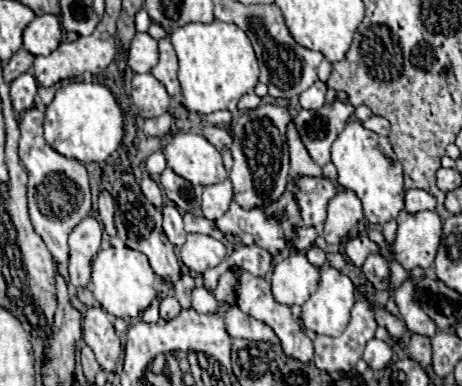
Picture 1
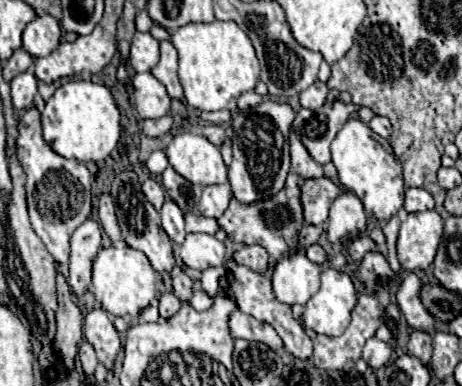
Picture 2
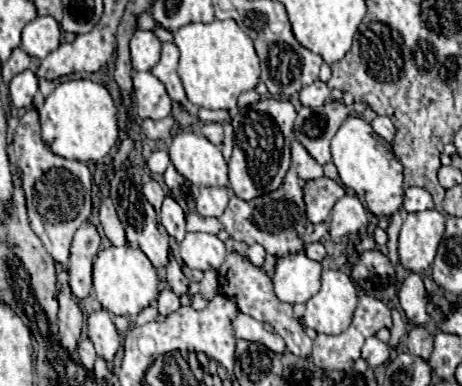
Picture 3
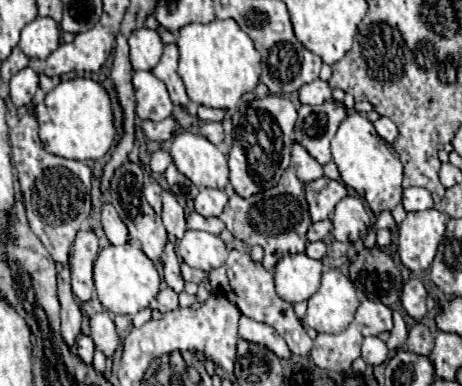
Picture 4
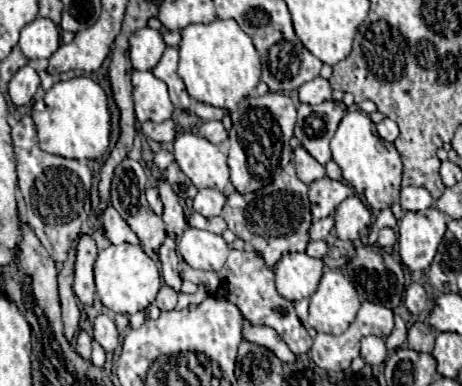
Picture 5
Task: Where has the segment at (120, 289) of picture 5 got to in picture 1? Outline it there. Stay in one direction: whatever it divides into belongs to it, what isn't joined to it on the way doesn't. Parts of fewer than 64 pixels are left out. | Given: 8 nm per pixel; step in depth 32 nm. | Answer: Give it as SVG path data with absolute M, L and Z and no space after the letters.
M126 246L100 250L92 262L92 294L102 304L102 308L116 318L138 318L156 298L154 280L156 276L152 266L148 264L148 258L142 252L136 252Z

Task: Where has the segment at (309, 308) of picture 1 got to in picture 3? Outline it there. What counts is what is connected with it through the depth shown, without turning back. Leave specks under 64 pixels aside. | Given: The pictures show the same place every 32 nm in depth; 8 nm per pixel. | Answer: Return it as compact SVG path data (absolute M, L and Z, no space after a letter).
M328 268L322 272L322 288L306 302L302 322L320 334L336 336L348 328L356 304L358 296L350 276Z

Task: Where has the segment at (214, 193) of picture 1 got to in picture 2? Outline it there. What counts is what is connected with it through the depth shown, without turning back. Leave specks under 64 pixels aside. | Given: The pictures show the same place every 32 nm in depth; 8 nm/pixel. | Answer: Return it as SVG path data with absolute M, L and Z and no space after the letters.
M228 182L216 184L216 186L206 186L202 192L202 198L200 198L200 204L198 204L202 216L218 220L226 212L230 198L232 198L232 188Z

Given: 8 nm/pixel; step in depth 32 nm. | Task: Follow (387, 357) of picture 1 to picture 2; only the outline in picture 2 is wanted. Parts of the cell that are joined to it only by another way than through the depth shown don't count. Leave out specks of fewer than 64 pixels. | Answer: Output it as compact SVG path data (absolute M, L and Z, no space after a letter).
M370 338L364 346L364 352L362 352L362 358L366 360L366 364L372 368L372 370L378 370L382 366L388 364L392 356L392 348L390 344L378 340L378 338Z

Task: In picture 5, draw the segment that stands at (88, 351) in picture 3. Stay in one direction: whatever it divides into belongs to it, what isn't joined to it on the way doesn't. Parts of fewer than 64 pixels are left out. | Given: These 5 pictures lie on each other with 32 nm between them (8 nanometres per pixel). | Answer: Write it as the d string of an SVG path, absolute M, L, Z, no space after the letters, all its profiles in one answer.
M80 330L78 336L76 336L76 342L74 342L74 350L76 350L84 360L90 360L90 354L92 354L92 336L86 334L84 330Z

